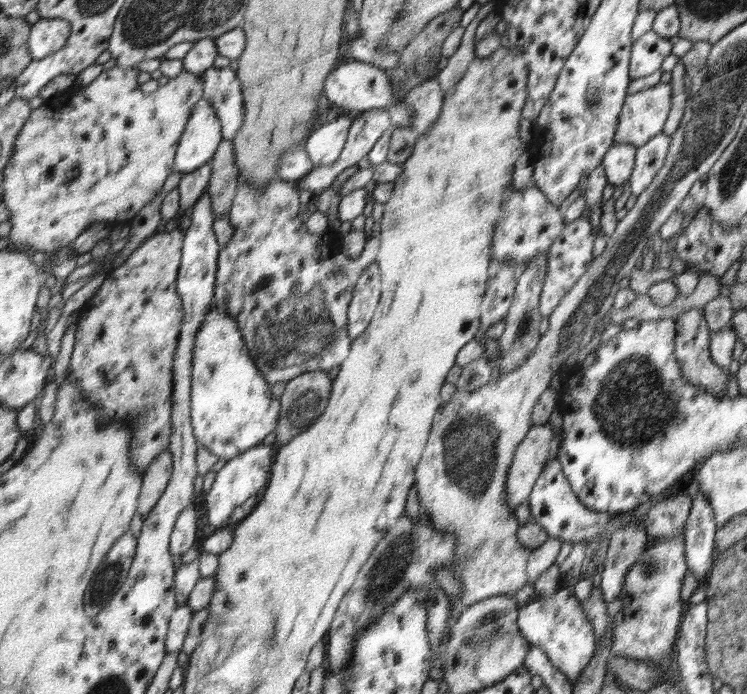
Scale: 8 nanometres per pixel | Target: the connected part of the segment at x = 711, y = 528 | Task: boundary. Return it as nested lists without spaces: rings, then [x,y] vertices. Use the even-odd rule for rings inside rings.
[[[691,492],[692,504],[686,519],[687,565],[701,582],[708,577],[715,561],[715,538],[718,530],[709,500],[702,492]]]

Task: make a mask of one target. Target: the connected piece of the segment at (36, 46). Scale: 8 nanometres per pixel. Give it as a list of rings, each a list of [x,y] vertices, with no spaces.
[[[42,18],[32,27],[30,48],[34,60],[42,60],[66,48],[73,31],[68,20]]]

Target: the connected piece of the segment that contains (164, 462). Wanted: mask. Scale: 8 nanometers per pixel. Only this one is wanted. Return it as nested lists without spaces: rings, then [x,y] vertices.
[[[166,450],[150,464],[143,474],[142,494],[139,496],[139,512],[145,518],[158,504],[167,490],[174,472],[174,458]]]

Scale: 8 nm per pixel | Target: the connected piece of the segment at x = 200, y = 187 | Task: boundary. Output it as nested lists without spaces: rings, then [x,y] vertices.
[[[208,162],[192,171],[183,175],[178,183],[179,192],[179,210],[180,214],[192,207],[195,202],[207,190],[208,183],[211,180],[211,163]]]

